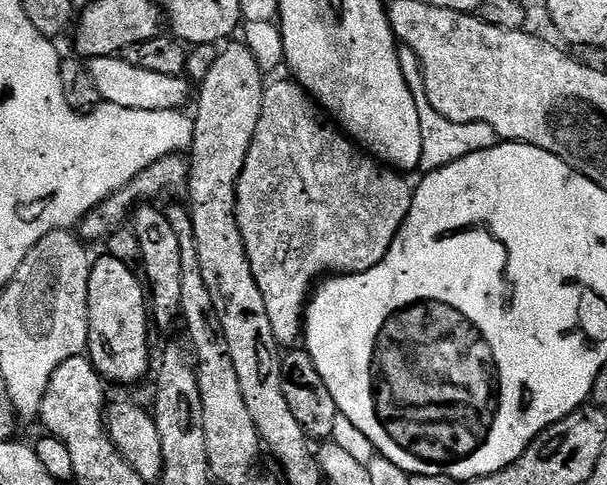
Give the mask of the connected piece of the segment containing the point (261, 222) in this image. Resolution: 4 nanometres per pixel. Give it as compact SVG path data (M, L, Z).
M293 80L278 81L269 86L264 97L264 107L260 113L260 123L256 127L256 135L252 141L248 159L246 160L241 179L238 181L238 222L244 235L244 245L248 251L250 266L254 277L264 295L268 307L268 317L272 319L272 327L279 346L290 347L294 340L304 333L304 314L308 308L308 298L320 279L327 275L345 275L347 273L363 273L376 267L387 255L406 222L407 215L414 202L414 189L405 181L401 172L382 164L381 161L363 151L327 114L321 105Z

